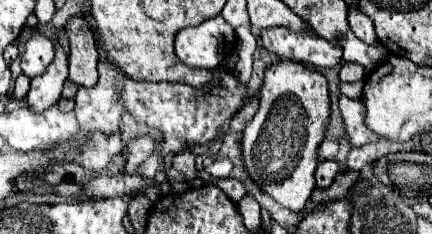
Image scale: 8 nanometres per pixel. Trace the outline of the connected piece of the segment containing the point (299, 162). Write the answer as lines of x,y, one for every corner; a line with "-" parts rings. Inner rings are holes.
276,61
264,71
260,109
246,125
242,151
250,177
282,207
302,211
314,183
316,149
324,137
330,115
328,81
296,61

